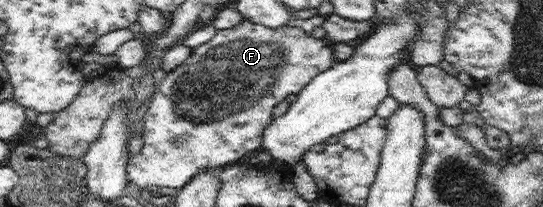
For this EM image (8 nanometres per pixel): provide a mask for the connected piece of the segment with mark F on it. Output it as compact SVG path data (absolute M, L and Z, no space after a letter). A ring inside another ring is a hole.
M244 18L234 28L216 30L212 40L194 48L184 63L166 74L158 93L153 94L144 116L144 146L126 164L128 185L180 189L206 169L221 169L224 164L259 151L274 108L288 96L297 96L310 80L335 63L332 42L326 37L306 35L301 27L268 28Z

